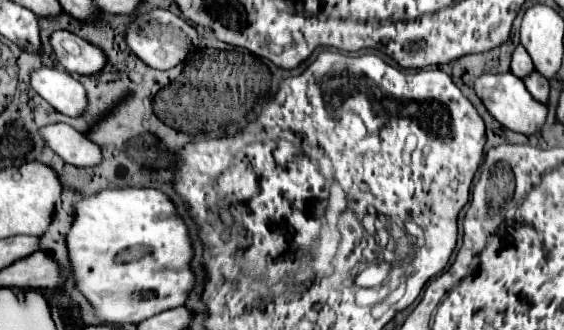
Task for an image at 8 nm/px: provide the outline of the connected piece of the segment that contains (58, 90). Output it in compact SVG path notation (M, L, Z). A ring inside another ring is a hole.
M39 67L29 73L31 89L41 95L49 105L69 117L77 117L85 111L85 89L69 73L55 67Z

